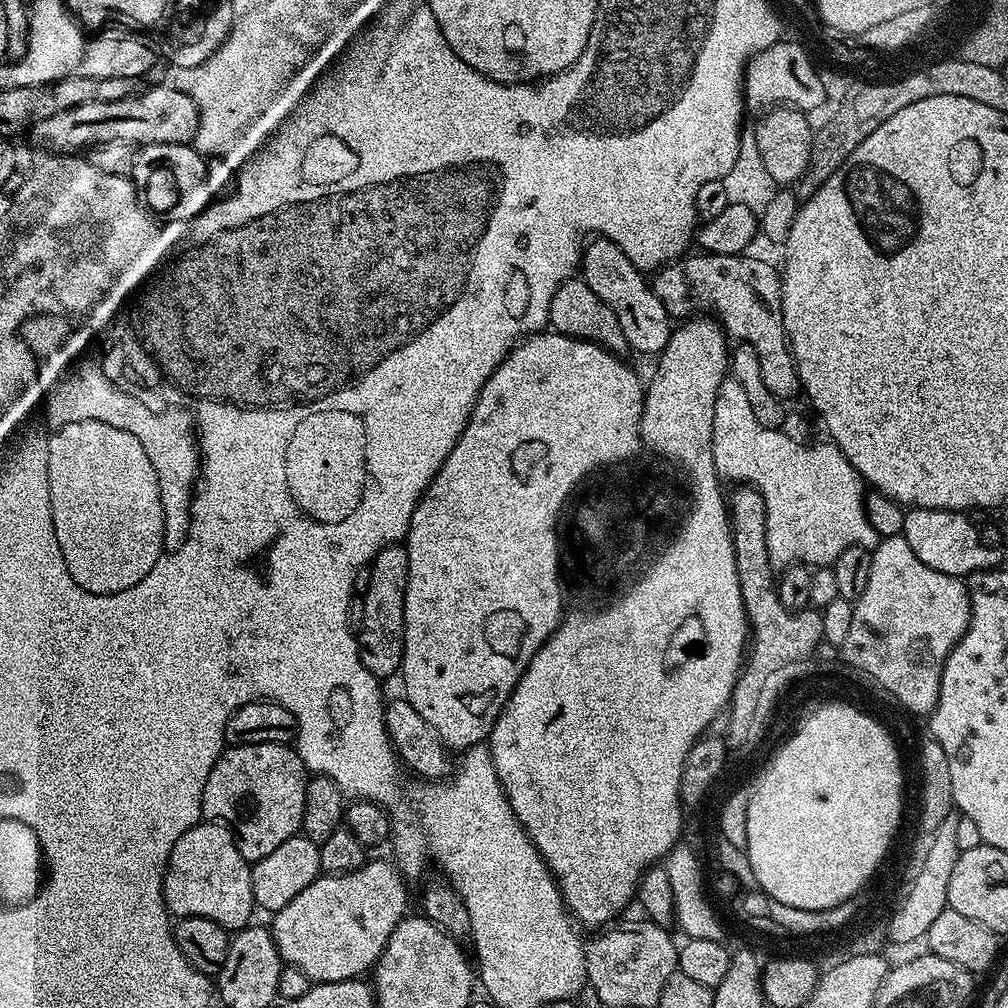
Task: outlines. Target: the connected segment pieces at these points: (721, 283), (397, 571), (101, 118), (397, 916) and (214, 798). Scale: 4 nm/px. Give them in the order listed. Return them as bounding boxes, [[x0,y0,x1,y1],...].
[[651,252,802,398],[358,543,408,678],[30,88,198,154],[270,859,409,984],[201,744,310,862]]

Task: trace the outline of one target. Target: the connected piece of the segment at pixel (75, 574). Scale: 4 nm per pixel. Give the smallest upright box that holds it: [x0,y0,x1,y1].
[47,420,165,596]

